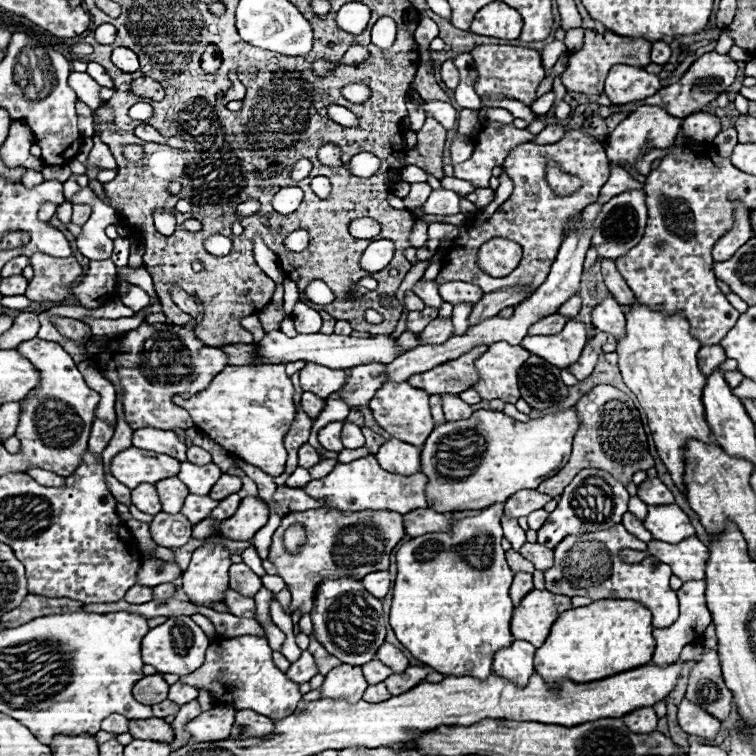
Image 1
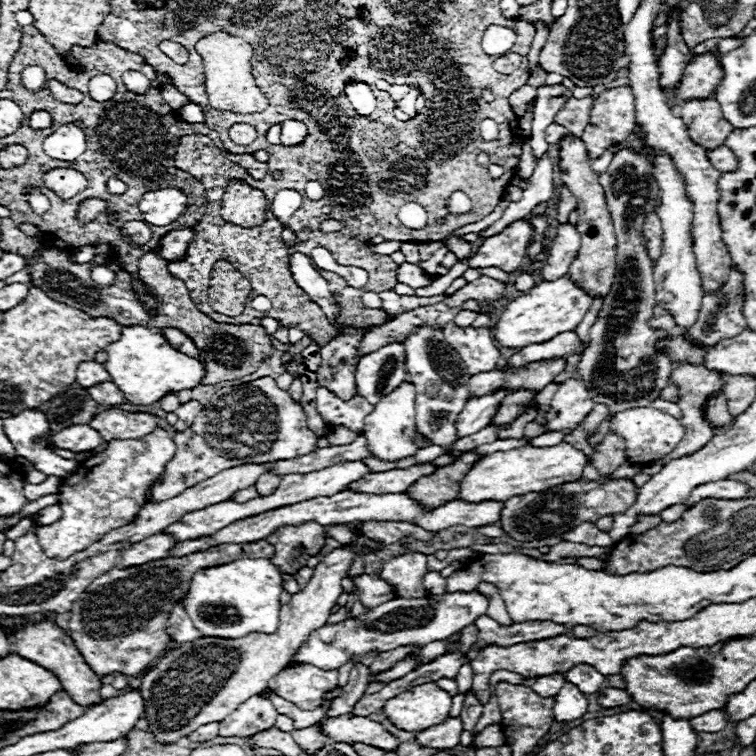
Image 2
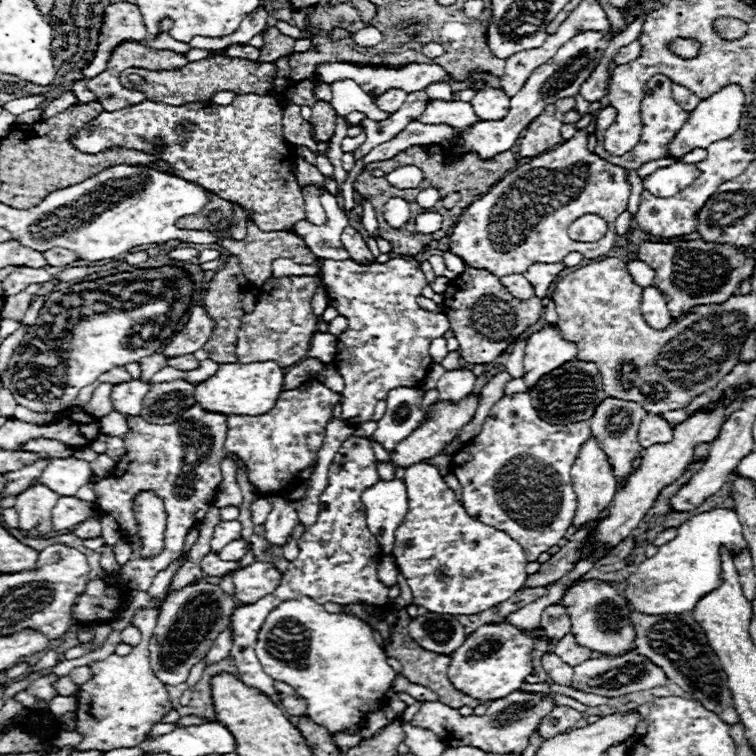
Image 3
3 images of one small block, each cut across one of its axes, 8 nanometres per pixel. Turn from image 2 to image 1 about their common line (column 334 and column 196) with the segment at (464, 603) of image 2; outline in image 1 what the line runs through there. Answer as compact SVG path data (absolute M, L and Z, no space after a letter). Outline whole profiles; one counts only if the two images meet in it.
M176 616L176 618L168 618L164 624L152 628L144 636L142 660L144 660L144 664L154 666L162 674L170 672L170 674L184 676L184 674L190 674L202 666L208 646L210 646L210 640L206 638L204 630L190 616Z

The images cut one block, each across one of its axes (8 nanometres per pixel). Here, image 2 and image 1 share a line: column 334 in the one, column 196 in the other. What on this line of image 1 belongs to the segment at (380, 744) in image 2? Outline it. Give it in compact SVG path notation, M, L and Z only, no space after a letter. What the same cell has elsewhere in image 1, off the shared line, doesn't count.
M212 708L202 712L190 724L186 724L186 732L190 732L196 742L218 742L230 738L234 724L234 708Z

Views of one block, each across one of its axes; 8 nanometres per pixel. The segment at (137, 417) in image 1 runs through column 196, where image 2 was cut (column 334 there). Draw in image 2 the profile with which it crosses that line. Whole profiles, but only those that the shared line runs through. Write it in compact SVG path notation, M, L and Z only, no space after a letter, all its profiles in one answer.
M344 328L344 334L336 336L320 350L322 362L316 370L318 382L320 386L328 388L342 400L350 400L356 394L354 370L356 370L356 360L360 358L356 354L356 346L366 330L368 328L360 330Z

